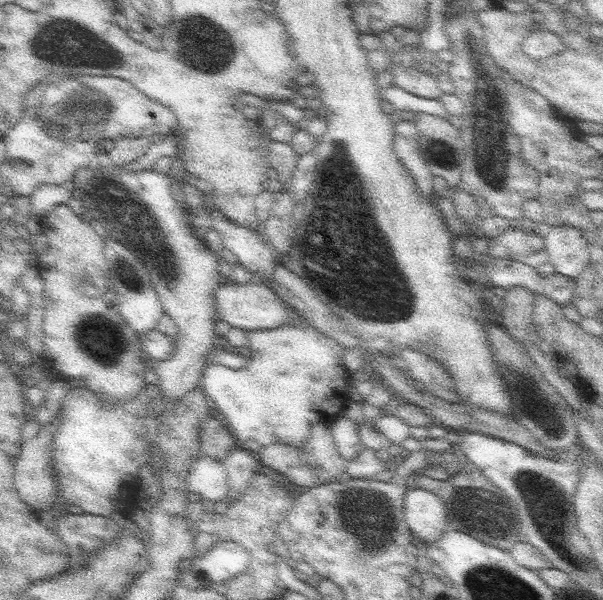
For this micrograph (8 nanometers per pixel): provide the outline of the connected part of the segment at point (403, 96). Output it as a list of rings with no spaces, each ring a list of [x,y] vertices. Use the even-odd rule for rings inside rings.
[[[390,85],[388,89],[382,89],[380,97],[384,99],[384,103],[392,105],[394,115],[402,113],[402,111],[412,111],[414,115],[418,113],[426,113],[426,115],[436,115],[436,117],[444,117],[448,121],[454,121],[452,115],[444,109],[444,105],[440,103],[440,99],[424,99],[424,97],[416,97],[408,91],[404,91],[402,87]]]

